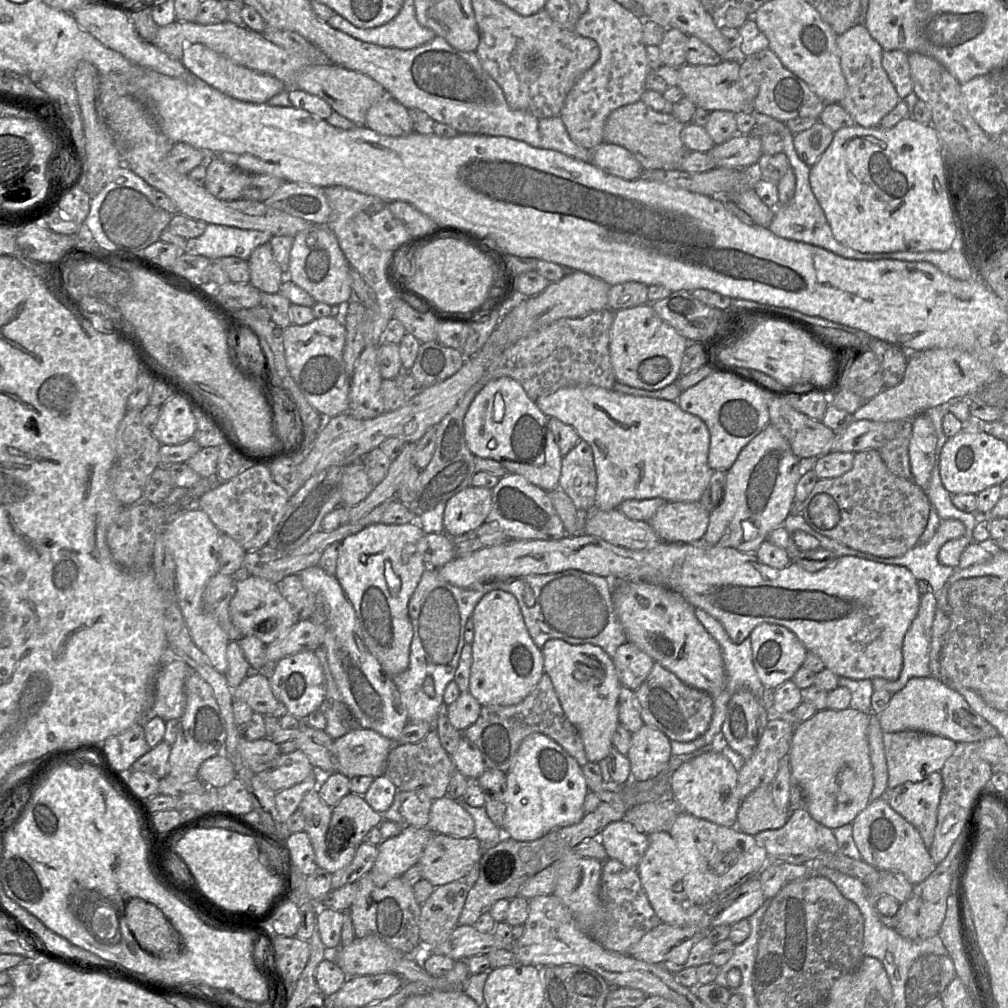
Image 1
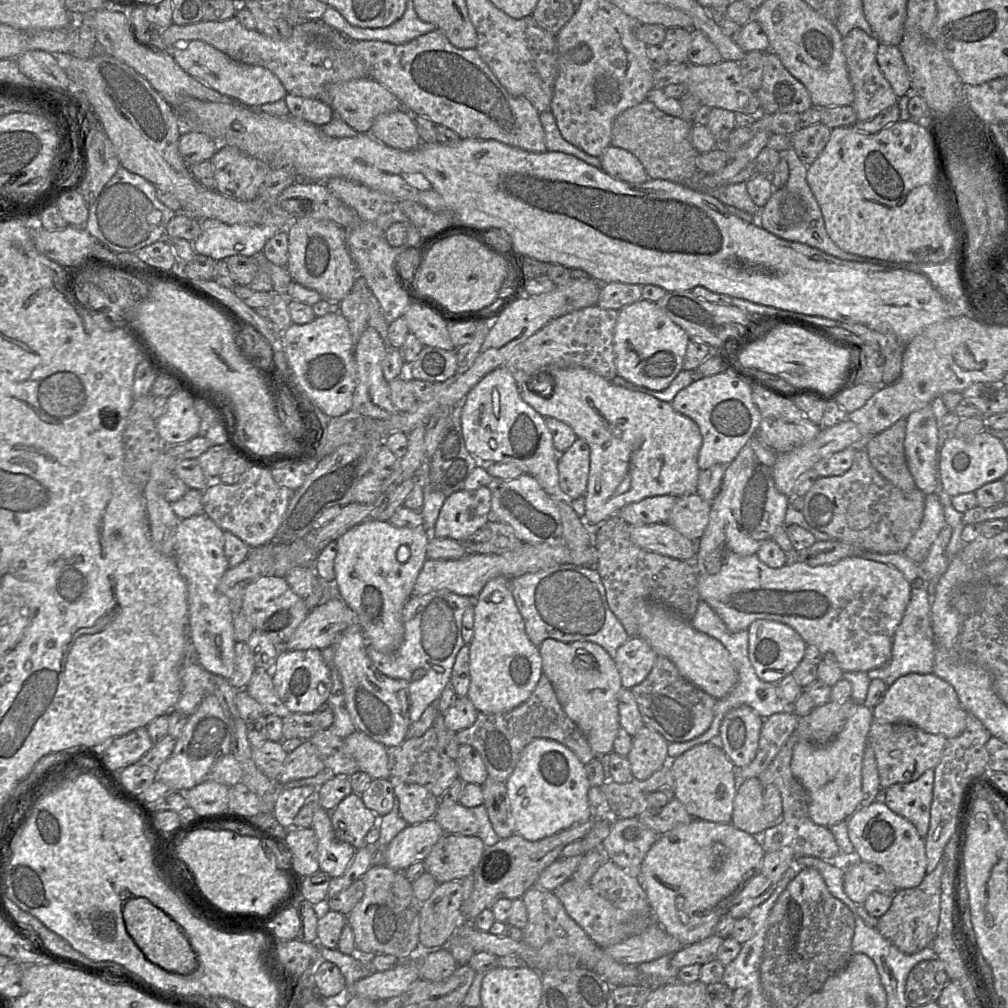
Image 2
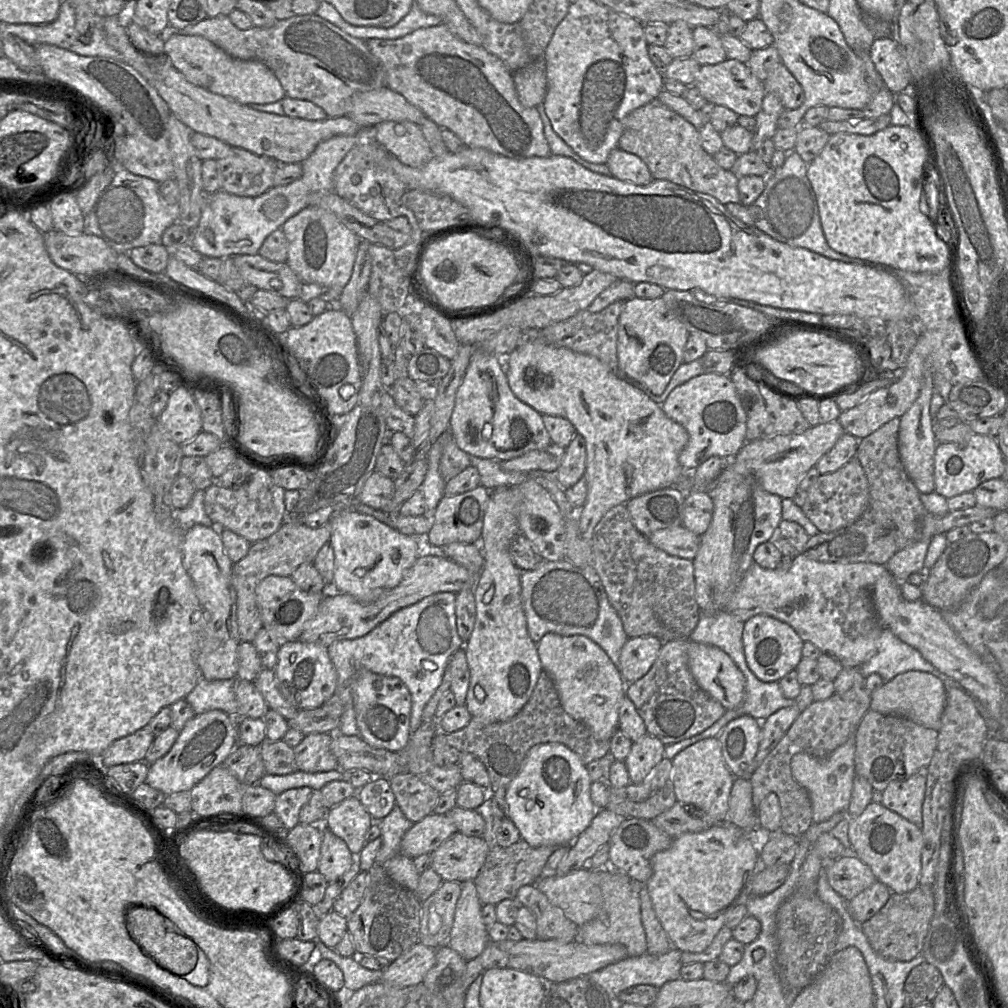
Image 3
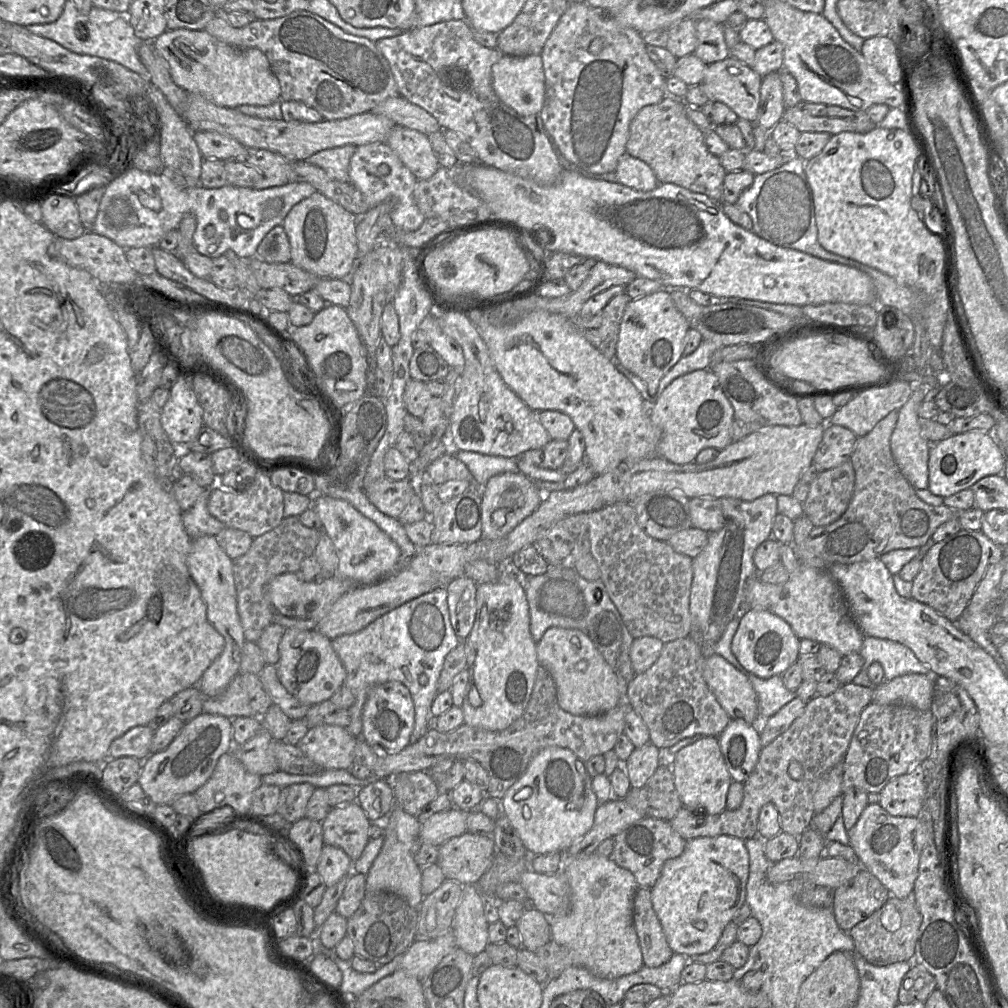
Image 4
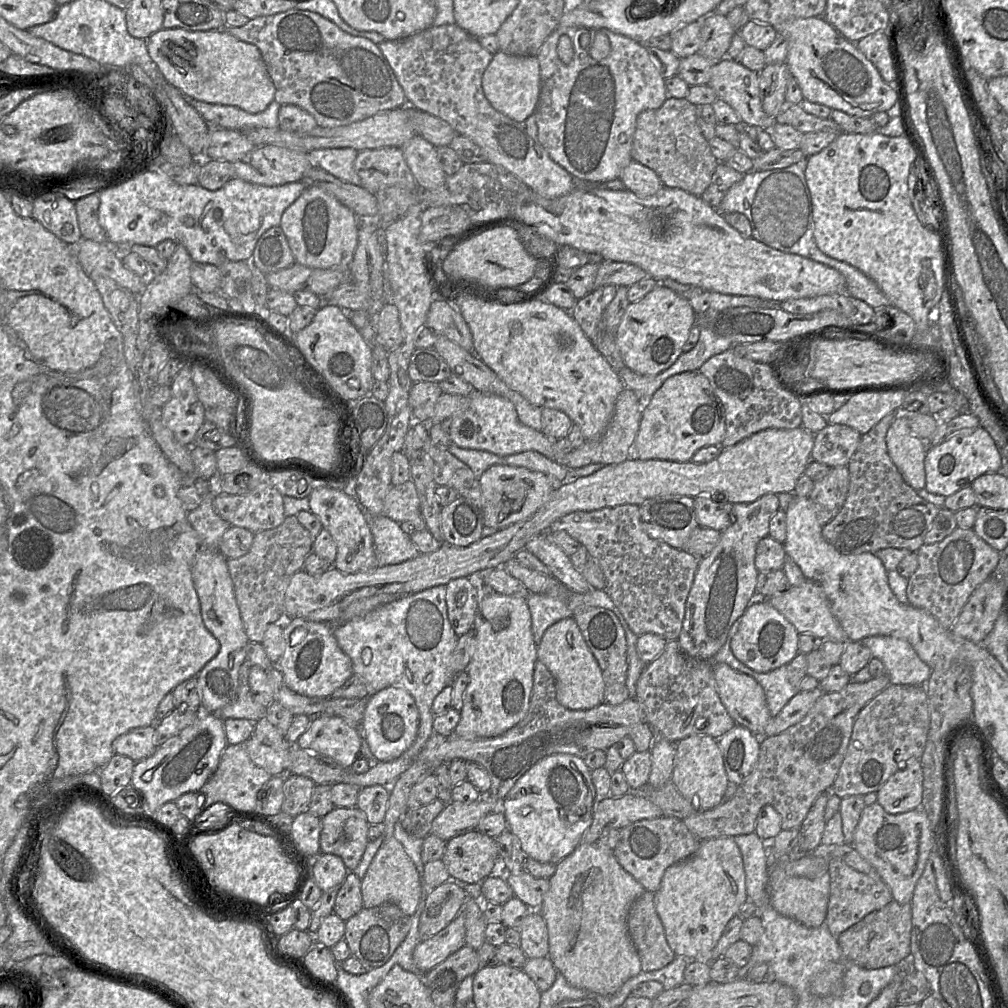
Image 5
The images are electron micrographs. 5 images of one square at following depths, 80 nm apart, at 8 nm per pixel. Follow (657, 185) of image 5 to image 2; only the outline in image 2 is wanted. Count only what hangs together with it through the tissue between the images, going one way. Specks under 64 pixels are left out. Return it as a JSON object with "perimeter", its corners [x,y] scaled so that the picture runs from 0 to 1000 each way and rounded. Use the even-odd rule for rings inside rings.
{"perimeter":[[[605,144],[594,158],[596,168],[612,179],[632,184],[644,178],[634,158],[620,148]]]}

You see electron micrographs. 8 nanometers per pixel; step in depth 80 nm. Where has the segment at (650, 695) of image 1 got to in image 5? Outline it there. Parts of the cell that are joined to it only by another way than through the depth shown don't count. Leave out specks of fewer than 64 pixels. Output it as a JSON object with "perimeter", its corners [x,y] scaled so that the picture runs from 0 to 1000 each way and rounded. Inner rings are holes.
{"perimeter":[[[672,635],[663,636],[658,647],[637,666],[631,690],[652,732],[667,737],[686,729],[703,729],[713,733],[730,718],[710,686],[706,656],[682,649]]]}

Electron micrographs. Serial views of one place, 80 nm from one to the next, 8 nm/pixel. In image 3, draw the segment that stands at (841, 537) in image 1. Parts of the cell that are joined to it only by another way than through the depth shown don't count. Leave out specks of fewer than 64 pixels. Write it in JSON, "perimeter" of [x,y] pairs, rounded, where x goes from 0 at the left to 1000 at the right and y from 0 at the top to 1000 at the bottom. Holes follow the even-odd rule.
{"perimeter":[[[846,453],[831,466],[811,473],[801,485],[796,506],[813,528],[826,528],[850,517],[861,504],[862,493],[860,473],[852,456]]]}

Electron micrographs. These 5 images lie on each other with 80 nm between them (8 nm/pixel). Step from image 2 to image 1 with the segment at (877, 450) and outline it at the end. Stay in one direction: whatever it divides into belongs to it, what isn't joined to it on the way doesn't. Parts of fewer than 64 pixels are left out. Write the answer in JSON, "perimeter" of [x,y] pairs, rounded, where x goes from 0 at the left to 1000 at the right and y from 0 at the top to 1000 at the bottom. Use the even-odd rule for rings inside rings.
{"perimeter":[[[892,417],[896,424],[890,433],[871,447],[880,464],[889,472],[905,475],[902,455],[902,441],[906,428],[905,417]]]}

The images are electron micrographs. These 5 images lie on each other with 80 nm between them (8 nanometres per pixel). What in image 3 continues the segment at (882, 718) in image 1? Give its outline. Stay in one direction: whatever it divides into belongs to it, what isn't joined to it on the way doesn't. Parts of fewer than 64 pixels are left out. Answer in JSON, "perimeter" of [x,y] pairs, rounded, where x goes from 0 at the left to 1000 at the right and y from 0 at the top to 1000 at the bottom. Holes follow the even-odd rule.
{"perimeter":[[[900,666],[889,670],[864,688],[863,703],[877,709],[894,710],[931,725],[938,689],[938,680],[932,672],[920,667]]]}

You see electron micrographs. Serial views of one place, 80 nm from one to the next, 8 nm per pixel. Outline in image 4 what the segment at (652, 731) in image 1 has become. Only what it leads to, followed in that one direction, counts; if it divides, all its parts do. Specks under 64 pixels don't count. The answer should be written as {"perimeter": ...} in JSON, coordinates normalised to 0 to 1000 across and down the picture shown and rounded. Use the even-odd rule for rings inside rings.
{"perimeter":[[[646,736],[630,742],[617,757],[626,782],[636,782],[648,770],[658,755],[657,745]]]}

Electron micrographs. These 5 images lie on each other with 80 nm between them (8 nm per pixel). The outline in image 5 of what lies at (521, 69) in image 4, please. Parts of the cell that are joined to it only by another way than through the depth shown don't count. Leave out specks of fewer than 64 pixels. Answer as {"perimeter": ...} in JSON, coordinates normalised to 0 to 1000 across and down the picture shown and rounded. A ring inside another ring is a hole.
{"perimeter":[[[493,52],[478,76],[482,98],[494,111],[512,121],[529,114],[536,95],[536,64],[532,56],[513,56]]]}

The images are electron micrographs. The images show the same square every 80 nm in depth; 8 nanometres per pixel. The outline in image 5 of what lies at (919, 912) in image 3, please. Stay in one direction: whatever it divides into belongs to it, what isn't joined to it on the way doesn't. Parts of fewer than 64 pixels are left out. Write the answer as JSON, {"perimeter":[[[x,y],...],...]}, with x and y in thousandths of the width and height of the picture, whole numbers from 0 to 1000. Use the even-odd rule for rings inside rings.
{"perimeter":[[[885,893],[835,925],[830,930],[830,934],[841,952],[855,960],[871,961],[891,956],[903,946],[904,923],[904,896],[893,897]]]}

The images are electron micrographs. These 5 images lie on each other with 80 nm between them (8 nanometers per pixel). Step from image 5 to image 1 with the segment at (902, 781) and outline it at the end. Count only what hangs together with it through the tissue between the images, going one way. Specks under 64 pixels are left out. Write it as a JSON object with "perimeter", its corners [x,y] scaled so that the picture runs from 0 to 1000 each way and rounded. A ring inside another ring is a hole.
{"perimeter":[[[926,766],[914,776],[898,776],[889,780],[885,783],[884,792],[881,795],[892,809],[911,823],[921,843],[927,832],[935,782],[936,774],[933,766]]]}

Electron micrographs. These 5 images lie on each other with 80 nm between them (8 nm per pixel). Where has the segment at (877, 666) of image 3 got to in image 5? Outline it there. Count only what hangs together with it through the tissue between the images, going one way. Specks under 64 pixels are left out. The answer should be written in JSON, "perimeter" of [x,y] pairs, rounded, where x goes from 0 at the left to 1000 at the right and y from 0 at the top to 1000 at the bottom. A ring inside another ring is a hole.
{"perimeter":[[[869,630],[856,633],[854,638],[863,644],[865,652],[877,659],[883,679],[918,681],[925,664],[912,653],[902,637]]]}

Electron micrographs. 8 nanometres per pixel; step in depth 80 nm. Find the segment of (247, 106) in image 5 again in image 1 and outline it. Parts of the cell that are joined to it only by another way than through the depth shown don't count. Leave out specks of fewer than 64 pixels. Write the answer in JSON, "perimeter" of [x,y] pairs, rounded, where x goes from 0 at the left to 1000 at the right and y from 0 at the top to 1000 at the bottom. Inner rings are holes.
{"perimeter":[[[198,43],[186,45],[179,61],[193,76],[218,91],[241,101],[265,102],[271,95],[283,89],[281,81],[272,75],[239,65]]]}

